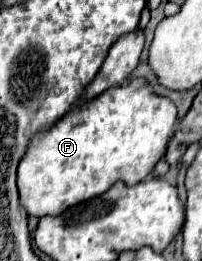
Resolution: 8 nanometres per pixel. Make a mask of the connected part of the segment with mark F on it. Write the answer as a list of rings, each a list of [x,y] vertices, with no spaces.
[[[133,79],[133,81],[127,81],[123,85],[117,85],[117,87],[109,87],[107,91],[103,91],[101,95],[97,95],[95,99],[87,101],[87,103],[81,103],[77,107],[73,107],[71,111],[67,111],[57,123],[53,123],[53,127],[49,131],[41,131],[41,135],[37,135],[37,139],[31,139],[29,141],[29,147],[19,163],[19,169],[17,169],[17,187],[19,187],[19,193],[21,193],[21,205],[25,207],[27,215],[31,217],[45,217],[45,215],[51,215],[51,217],[57,217],[61,215],[65,209],[77,205],[77,203],[83,203],[83,201],[89,201],[91,197],[99,197],[101,193],[105,193],[115,181],[123,181],[125,185],[135,185],[139,181],[143,181],[155,167],[155,163],[165,155],[167,151],[167,143],[169,143],[169,137],[173,133],[173,127],[175,127],[175,121],[177,121],[177,107],[167,99],[167,97],[159,97],[155,93],[151,93],[151,87],[147,85],[145,79]]]

